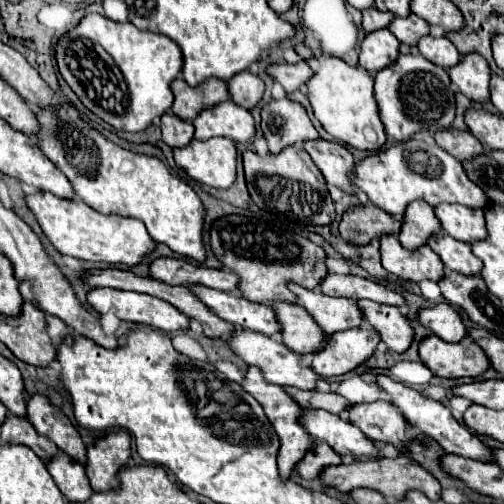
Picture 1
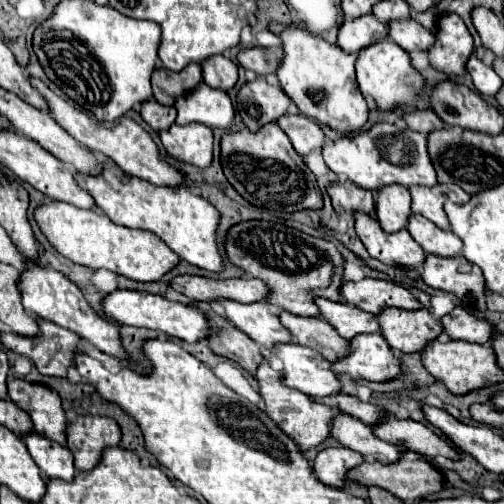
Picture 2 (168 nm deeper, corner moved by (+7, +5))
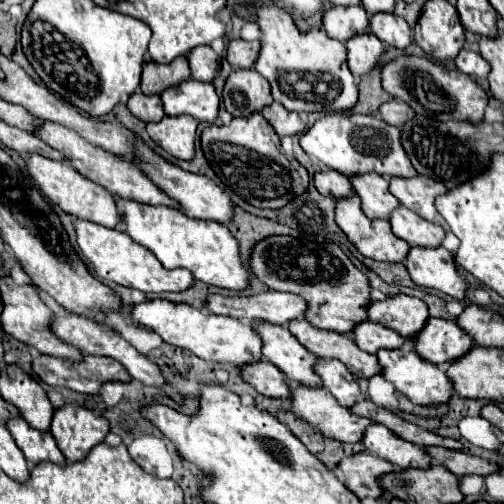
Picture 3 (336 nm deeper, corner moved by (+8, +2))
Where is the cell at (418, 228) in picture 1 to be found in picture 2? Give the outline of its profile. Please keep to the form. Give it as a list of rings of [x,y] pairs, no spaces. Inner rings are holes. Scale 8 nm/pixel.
[[[391,184],[377,192],[375,216],[385,232],[399,232],[407,226],[411,214],[411,196],[407,188]]]

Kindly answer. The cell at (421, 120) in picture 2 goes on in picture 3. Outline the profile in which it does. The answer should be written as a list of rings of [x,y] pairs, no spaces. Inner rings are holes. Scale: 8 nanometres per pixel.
[[[392,101],[392,103],[384,103],[380,107],[380,115],[386,123],[402,127],[406,121],[416,117],[416,111],[412,111],[412,107],[404,101]]]

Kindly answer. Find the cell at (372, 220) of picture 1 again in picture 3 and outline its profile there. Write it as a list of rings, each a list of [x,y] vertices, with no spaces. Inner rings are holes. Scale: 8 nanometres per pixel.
[[[320,171],[314,175],[314,185],[324,197],[334,197],[334,199],[344,199],[354,195],[352,183],[346,175],[340,175],[338,171]]]

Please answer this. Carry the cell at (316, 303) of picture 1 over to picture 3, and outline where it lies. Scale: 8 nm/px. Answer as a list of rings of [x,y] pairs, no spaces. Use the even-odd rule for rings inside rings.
[[[362,321],[358,325],[352,327],[350,331],[354,343],[368,351],[368,353],[376,353],[380,347],[388,347],[388,349],[396,349],[404,343],[404,337],[398,335],[396,331],[384,327],[384,325],[378,325],[378,323],[372,323],[372,321]]]

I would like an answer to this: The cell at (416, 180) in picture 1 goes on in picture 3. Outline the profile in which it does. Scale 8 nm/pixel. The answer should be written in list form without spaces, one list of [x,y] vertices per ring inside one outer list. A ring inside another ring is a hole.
[[[350,113],[324,115],[314,127],[300,135],[300,145],[308,155],[324,163],[328,169],[334,169],[350,179],[370,171],[376,171],[384,177],[418,177],[418,171],[402,147],[402,131],[394,125],[388,125],[380,117]]]

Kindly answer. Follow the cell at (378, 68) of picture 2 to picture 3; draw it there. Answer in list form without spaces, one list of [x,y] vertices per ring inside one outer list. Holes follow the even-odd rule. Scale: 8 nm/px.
[[[370,31],[356,35],[346,43],[348,47],[348,67],[354,77],[368,77],[378,65],[386,51],[384,43]]]

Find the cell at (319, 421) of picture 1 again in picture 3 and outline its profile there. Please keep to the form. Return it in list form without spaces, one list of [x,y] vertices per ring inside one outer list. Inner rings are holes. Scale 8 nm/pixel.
[[[370,425],[364,431],[364,437],[360,439],[364,449],[380,459],[390,461],[398,469],[416,469],[416,467],[428,467],[430,459],[424,453],[422,447],[400,439],[392,431],[388,431],[384,425]]]

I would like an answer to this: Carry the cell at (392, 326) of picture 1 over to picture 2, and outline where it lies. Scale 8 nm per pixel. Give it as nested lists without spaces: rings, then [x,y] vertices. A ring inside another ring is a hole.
[[[387,308],[377,316],[381,324],[381,334],[393,350],[399,352],[423,352],[429,342],[435,342],[443,328],[441,320],[435,318],[427,308],[421,310],[399,310]]]

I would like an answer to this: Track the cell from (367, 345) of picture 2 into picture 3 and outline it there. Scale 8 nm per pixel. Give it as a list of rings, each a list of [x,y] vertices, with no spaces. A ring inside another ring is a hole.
[[[402,347],[402,349],[378,349],[376,353],[378,365],[380,365],[380,375],[390,381],[402,395],[406,395],[412,403],[418,405],[434,405],[434,403],[446,403],[452,395],[452,383],[446,377],[446,373],[424,359],[420,359],[412,347]]]

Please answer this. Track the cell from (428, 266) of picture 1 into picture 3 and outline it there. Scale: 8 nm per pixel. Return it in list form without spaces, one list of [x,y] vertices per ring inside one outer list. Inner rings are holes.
[[[356,195],[348,199],[338,199],[336,205],[336,221],[340,229],[348,235],[352,245],[364,255],[374,261],[390,261],[400,263],[408,257],[408,243],[392,233],[390,223],[370,221]]]

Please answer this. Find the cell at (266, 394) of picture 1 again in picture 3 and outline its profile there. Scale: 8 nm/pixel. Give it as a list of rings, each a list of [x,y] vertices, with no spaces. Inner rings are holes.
[[[298,385],[296,389],[292,389],[290,391],[290,411],[296,417],[304,419],[310,427],[318,429],[324,437],[336,439],[336,441],[342,441],[342,443],[358,443],[360,435],[364,435],[364,427],[372,425],[372,421],[350,413],[346,407],[340,407],[336,403],[336,399],[332,399],[332,395],[328,391],[324,391],[322,387]]]

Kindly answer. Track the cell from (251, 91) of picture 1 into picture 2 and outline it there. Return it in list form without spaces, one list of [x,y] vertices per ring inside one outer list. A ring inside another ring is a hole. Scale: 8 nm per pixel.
[[[209,56],[205,64],[201,64],[201,72],[205,72],[205,84],[211,88],[231,90],[237,82],[237,64],[233,64],[225,56]]]

